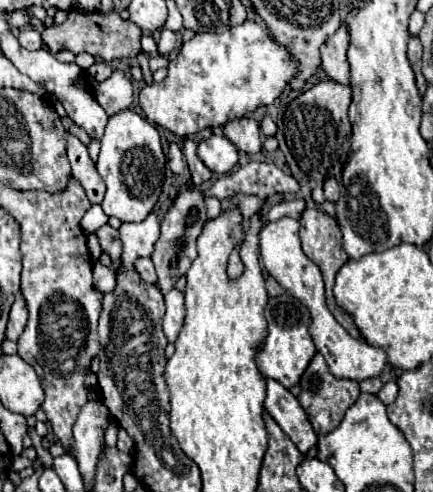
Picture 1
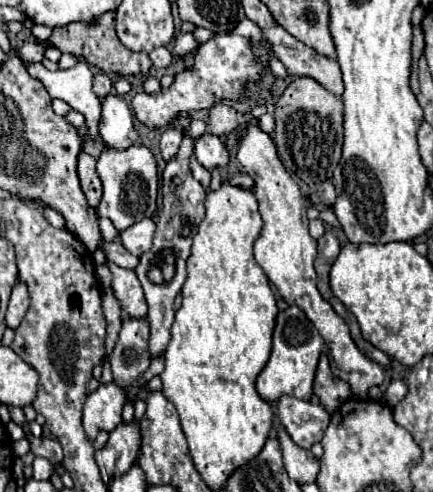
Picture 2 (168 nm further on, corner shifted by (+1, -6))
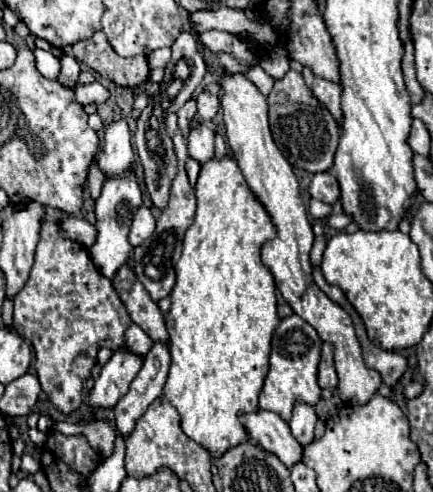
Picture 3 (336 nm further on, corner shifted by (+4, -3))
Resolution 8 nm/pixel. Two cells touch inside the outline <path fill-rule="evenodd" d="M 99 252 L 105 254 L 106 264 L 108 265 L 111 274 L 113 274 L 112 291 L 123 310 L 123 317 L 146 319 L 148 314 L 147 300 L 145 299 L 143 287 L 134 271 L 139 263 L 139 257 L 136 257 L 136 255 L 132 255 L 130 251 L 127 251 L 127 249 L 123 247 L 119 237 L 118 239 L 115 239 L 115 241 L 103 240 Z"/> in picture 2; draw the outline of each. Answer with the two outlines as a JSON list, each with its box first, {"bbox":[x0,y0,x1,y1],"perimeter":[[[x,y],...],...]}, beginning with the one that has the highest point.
[{"bbox":[99,237,139,270],"perimeter":[[[119,237],[115,239],[115,241],[103,240],[99,252],[105,254],[106,262],[115,263],[115,265],[119,265],[119,267],[124,267],[125,269],[134,270],[139,263],[139,257],[127,251],[127,249],[123,247]]]},{"bbox":[106,262,147,319],"perimeter":[[[106,262],[106,264],[113,274],[112,291],[123,310],[123,317],[146,319],[147,300],[136,272],[133,269],[119,267],[115,263]]]}]

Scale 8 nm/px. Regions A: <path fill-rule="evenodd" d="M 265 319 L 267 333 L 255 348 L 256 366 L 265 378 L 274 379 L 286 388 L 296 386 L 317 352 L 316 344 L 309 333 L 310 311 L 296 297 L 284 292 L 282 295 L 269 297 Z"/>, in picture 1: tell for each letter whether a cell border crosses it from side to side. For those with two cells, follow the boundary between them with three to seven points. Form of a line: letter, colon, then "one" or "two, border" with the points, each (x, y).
A: one

